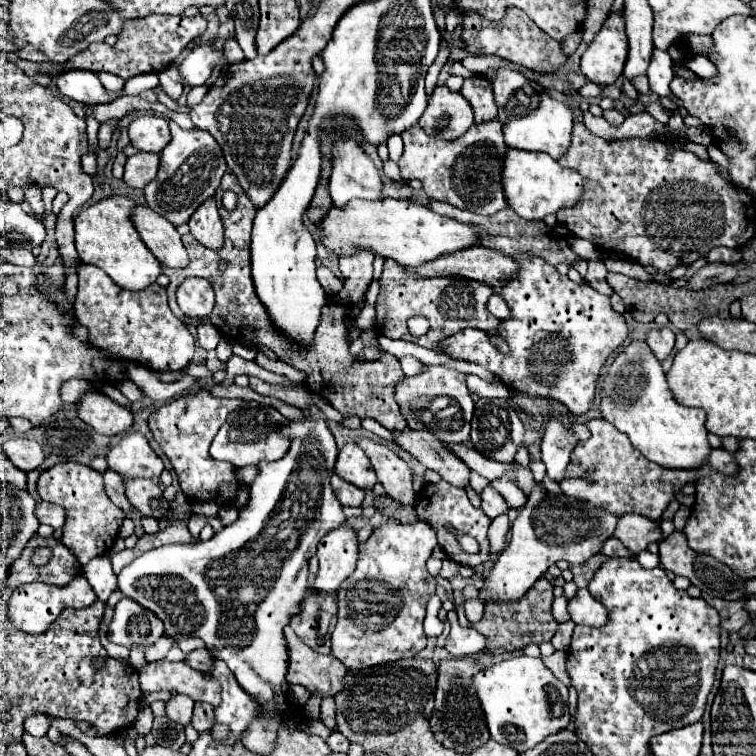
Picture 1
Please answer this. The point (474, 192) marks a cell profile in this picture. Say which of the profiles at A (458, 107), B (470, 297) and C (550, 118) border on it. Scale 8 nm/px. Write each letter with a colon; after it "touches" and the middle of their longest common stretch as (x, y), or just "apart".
A: touches (442, 138)
B: apart
C: touches (503, 132)

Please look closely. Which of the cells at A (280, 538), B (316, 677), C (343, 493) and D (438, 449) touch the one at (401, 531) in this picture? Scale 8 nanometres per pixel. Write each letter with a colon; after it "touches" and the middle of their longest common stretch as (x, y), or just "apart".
A: apart
B: touches (339, 660)
C: apart
D: apart

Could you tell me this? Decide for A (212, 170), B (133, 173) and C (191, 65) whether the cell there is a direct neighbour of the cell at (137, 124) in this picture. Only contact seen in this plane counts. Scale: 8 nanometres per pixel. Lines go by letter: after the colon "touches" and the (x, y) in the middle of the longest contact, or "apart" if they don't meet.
A: touches (170, 136)
B: touches (148, 151)
C: apart

